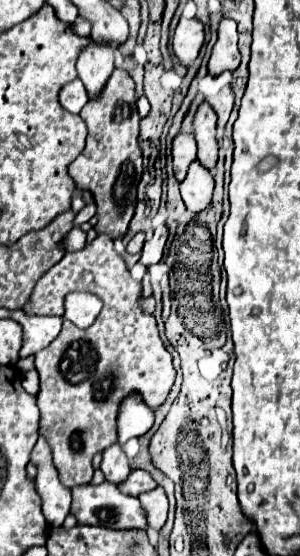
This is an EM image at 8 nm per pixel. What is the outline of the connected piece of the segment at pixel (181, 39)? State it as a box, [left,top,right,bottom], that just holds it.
[171,18,203,68]

